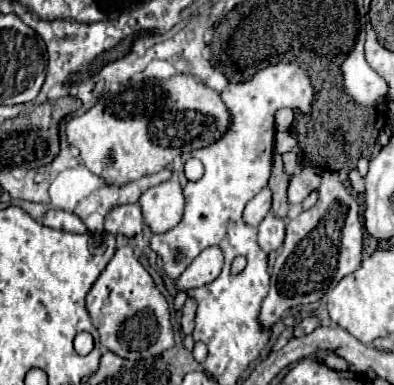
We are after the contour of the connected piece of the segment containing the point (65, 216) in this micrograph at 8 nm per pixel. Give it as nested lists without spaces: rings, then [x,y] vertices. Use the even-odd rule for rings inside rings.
[[[50,209],[46,211],[42,223],[46,227],[52,227],[52,229],[64,229],[64,231],[70,231],[70,233],[84,233],[86,231],[86,225],[82,223],[82,219],[70,211],[62,211],[62,209]]]

